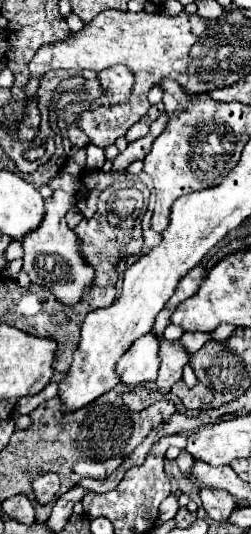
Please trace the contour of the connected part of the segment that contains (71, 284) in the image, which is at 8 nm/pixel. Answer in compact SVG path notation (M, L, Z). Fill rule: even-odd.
M54 190L50 198L44 200L46 204L46 214L42 218L42 224L28 232L22 240L24 244L24 266L22 270L30 276L32 284L40 284L50 288L58 300L64 300L64 304L76 304L84 290L90 288L94 270L82 260L80 250L78 250L78 238L76 234L66 226L66 212L76 204L76 198L70 196L64 190Z

